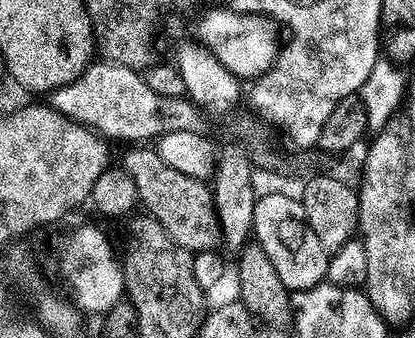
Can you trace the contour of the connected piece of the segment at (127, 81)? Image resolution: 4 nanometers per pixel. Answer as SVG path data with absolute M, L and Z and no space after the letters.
M102 63L102 66L85 69L72 83L54 90L49 94L49 104L73 121L89 125L103 138L115 137L124 143L134 143L134 129L138 129L138 113L134 113L134 85L142 85L145 76L137 69L113 63Z

